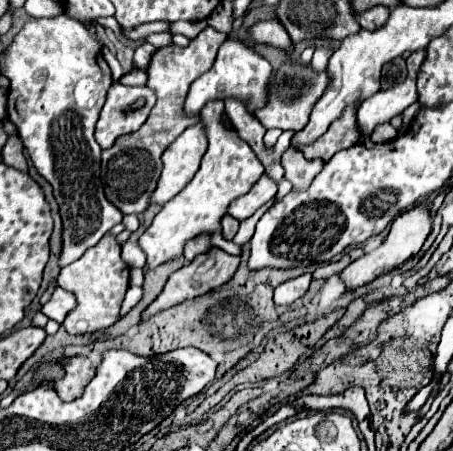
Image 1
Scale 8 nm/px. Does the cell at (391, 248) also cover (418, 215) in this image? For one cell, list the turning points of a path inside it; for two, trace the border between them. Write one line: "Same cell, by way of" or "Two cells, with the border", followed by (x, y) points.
Same cell, by way of (405, 232)

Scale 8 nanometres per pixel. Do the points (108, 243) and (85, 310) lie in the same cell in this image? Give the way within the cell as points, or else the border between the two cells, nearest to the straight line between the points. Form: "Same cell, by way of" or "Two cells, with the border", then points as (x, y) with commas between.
Same cell, by way of (88, 298)

